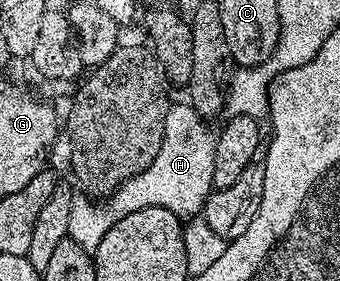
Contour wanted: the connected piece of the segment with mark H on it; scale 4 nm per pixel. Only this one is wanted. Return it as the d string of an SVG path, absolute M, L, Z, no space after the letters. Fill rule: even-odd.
M173 104L164 120L164 138L154 163L146 167L137 177L124 181L103 203L87 195L76 195L70 207L70 227L68 236L78 247L95 254L102 235L126 215L142 211L142 207L166 207L174 215L187 219L201 212L208 196L214 191L214 151L216 137L207 129L205 122L195 116L191 104Z

